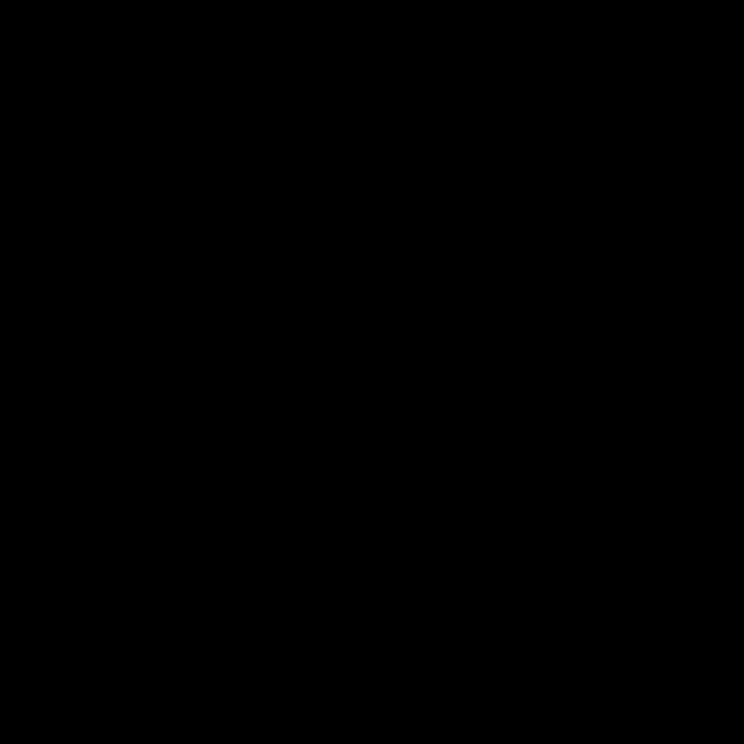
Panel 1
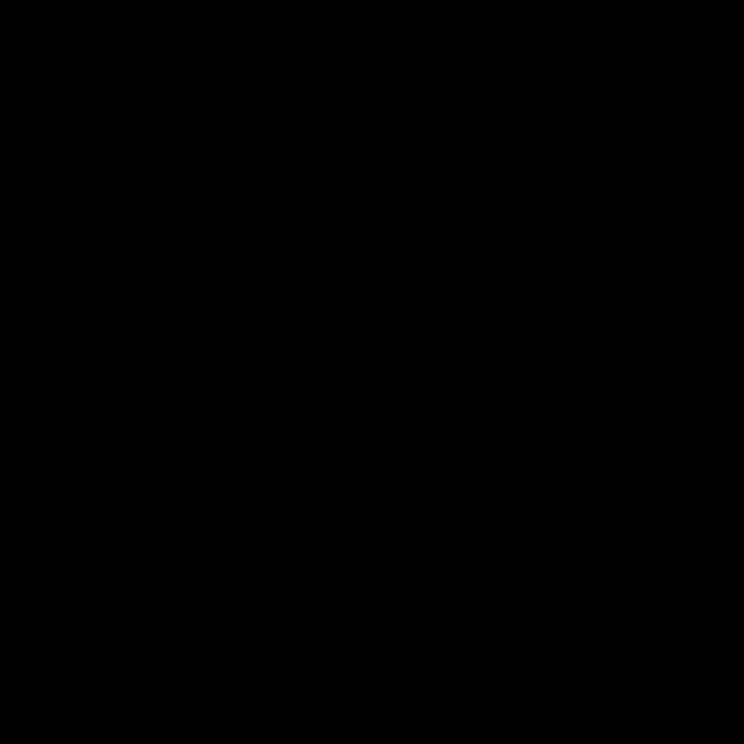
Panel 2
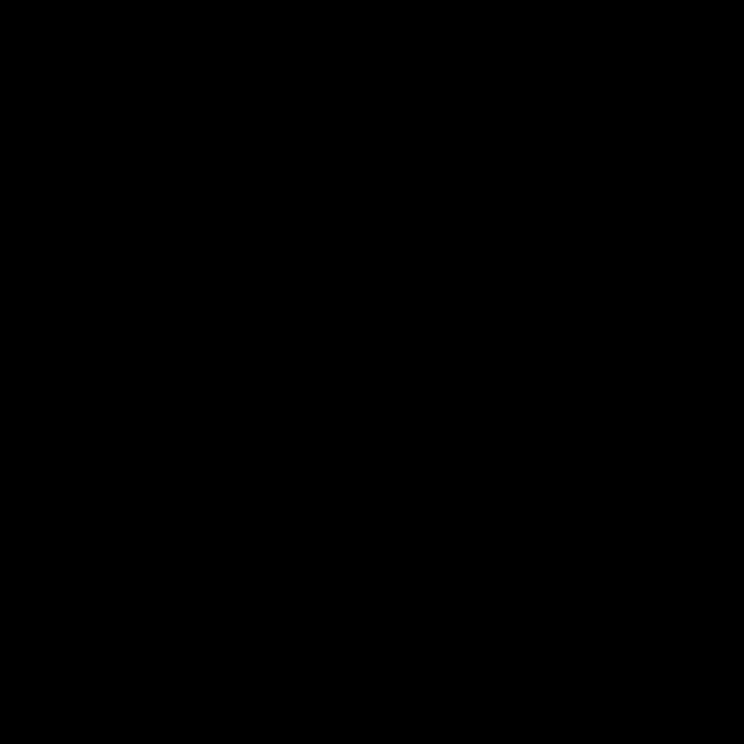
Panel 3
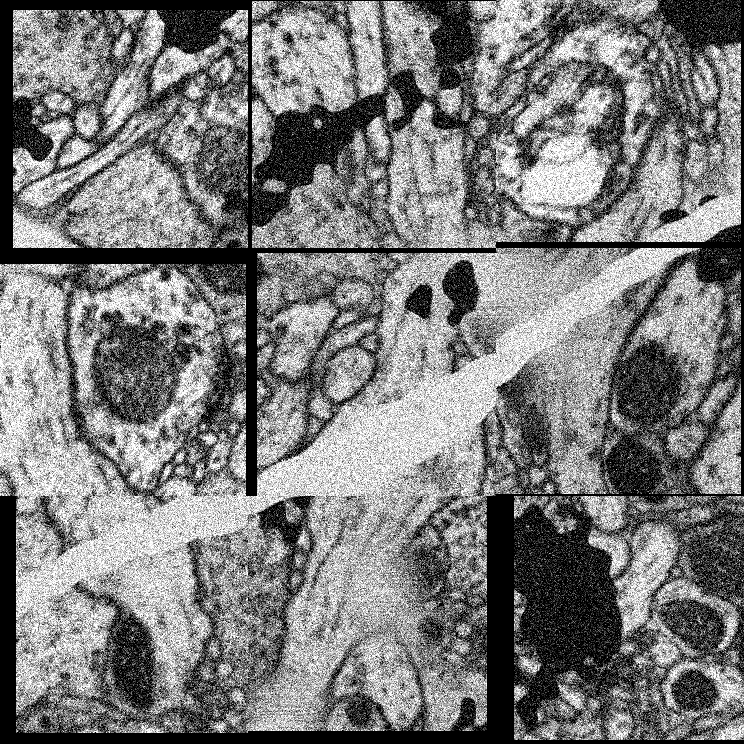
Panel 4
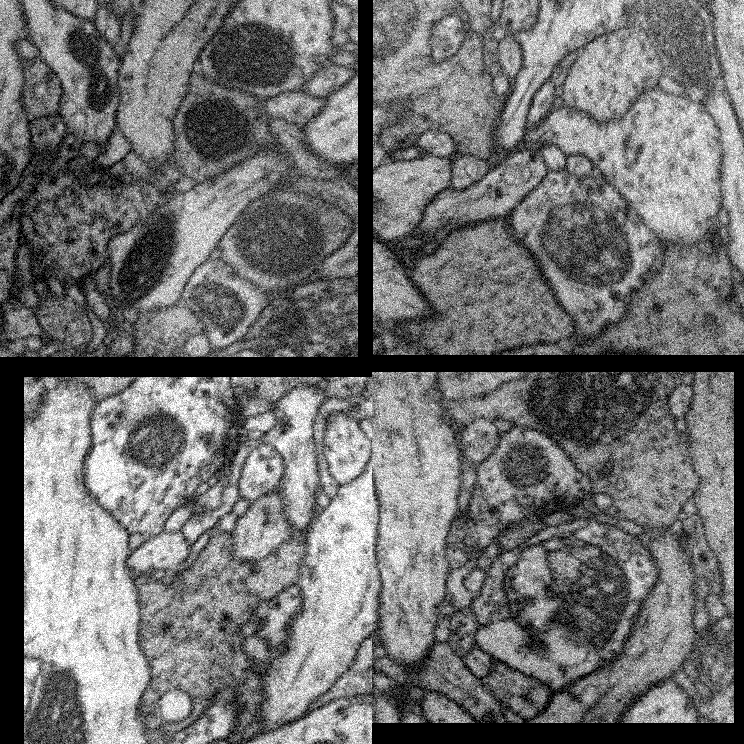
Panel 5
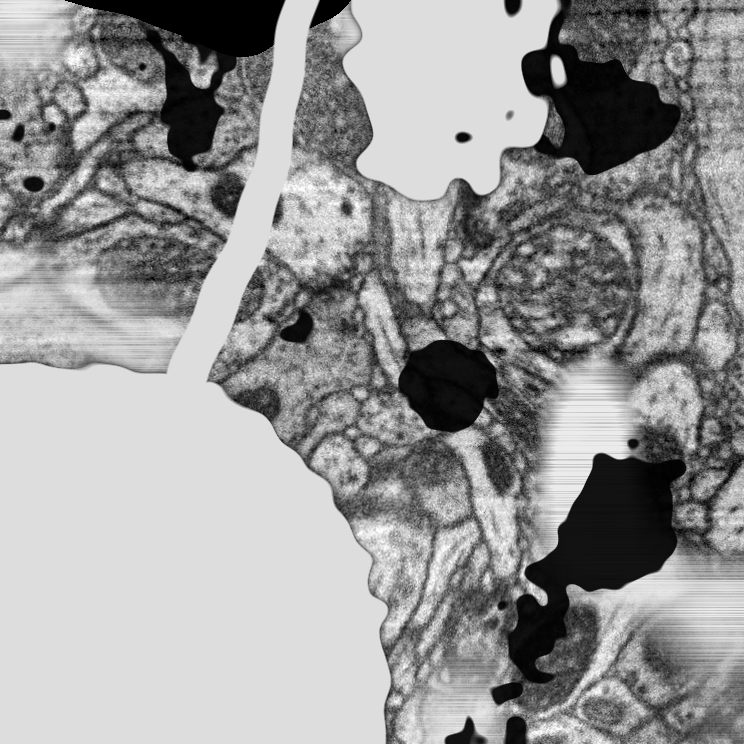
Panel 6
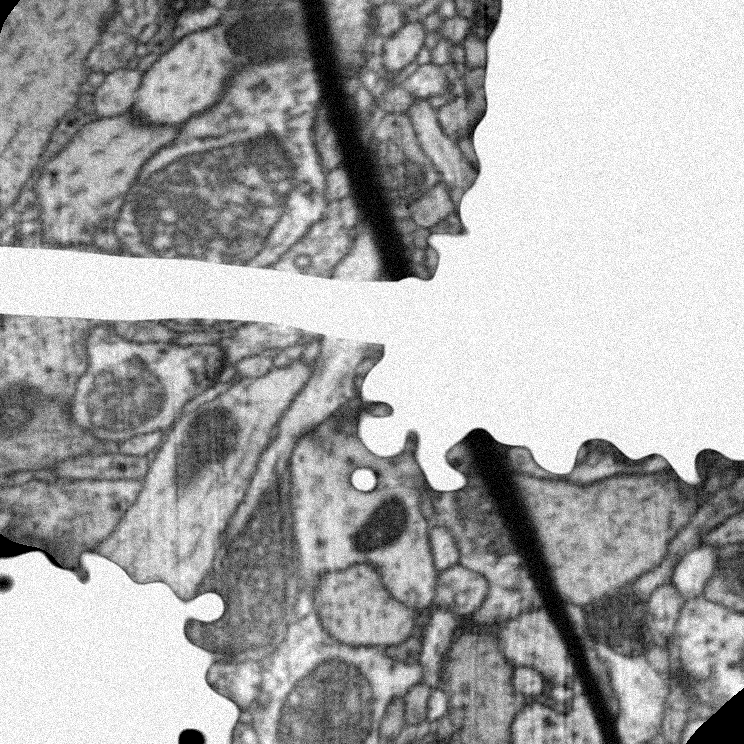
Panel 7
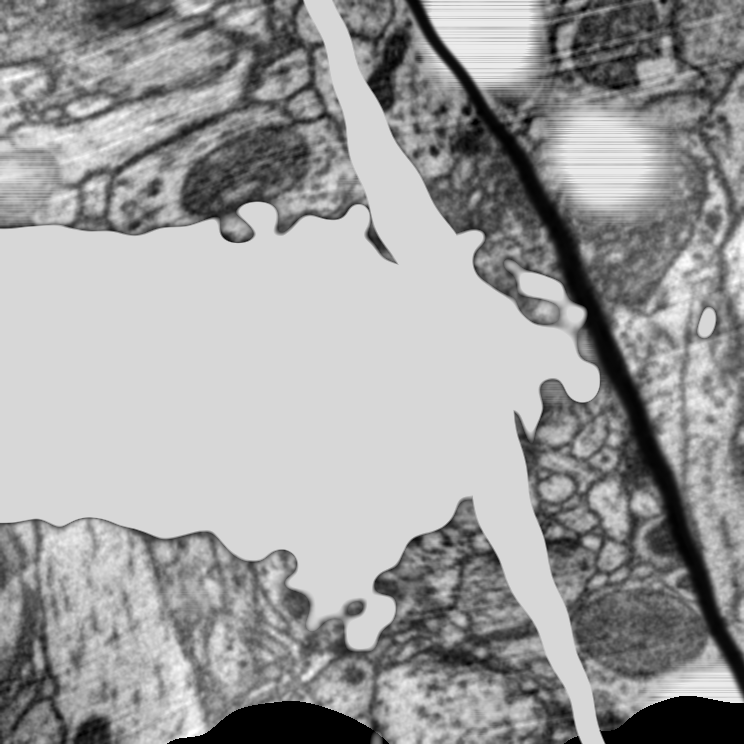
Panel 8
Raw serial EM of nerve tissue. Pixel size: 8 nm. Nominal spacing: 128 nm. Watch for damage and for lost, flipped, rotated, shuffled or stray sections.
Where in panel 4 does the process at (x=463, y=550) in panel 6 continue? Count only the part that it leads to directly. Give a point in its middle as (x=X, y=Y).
(x=420, y=571)

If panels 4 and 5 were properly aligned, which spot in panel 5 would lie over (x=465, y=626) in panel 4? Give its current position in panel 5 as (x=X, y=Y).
(x=42, y=327)

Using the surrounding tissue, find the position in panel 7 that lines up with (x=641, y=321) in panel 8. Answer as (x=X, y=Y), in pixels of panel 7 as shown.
(x=283, y=118)

